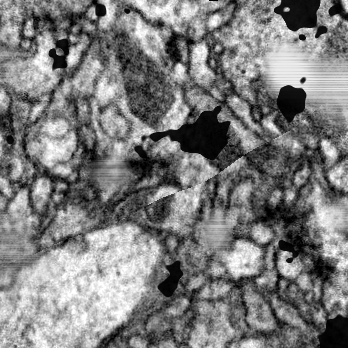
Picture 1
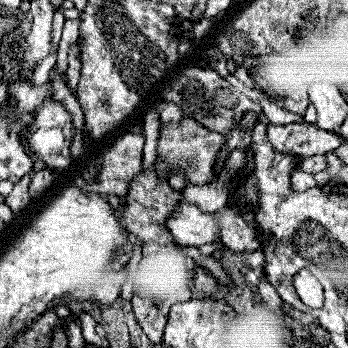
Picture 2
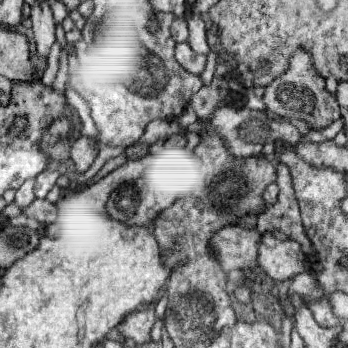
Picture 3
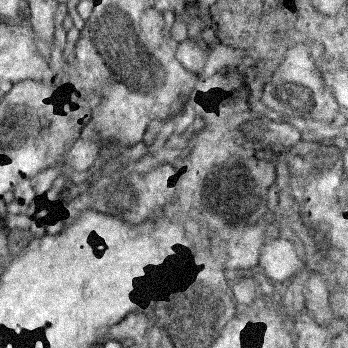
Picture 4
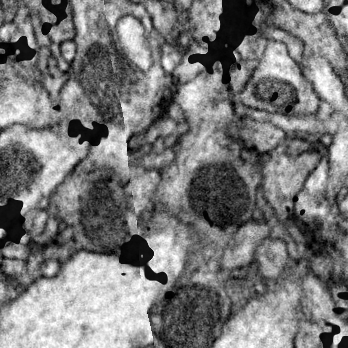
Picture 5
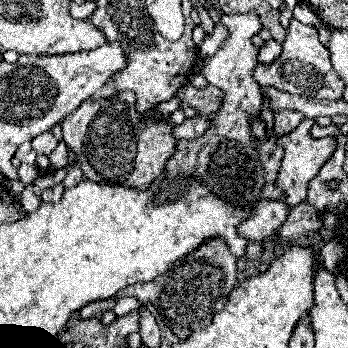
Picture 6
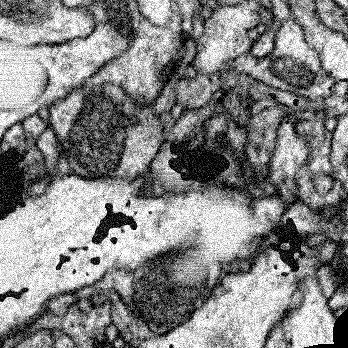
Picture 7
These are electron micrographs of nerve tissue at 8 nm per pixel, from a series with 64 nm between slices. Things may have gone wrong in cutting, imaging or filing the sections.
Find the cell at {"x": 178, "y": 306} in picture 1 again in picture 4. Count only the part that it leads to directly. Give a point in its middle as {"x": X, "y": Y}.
{"x": 134, "y": 328}

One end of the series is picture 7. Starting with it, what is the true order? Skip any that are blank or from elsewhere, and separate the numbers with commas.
7, 6, 5, 4, 3, 2, 1

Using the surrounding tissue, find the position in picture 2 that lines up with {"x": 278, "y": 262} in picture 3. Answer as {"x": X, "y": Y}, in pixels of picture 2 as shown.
{"x": 240, "y": 240}

